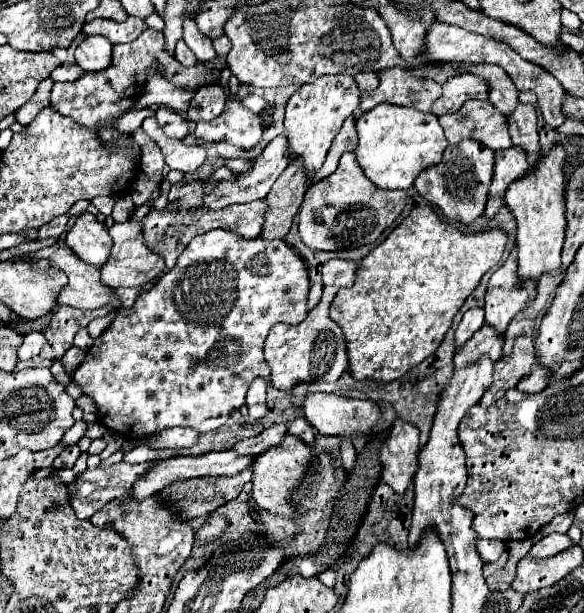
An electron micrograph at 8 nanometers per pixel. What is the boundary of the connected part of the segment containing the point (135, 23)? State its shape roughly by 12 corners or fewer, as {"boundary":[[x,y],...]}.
{"boundary":[[94,18],[86,36],[106,36],[112,44],[132,42],[146,30],[140,18],[124,22]]}

